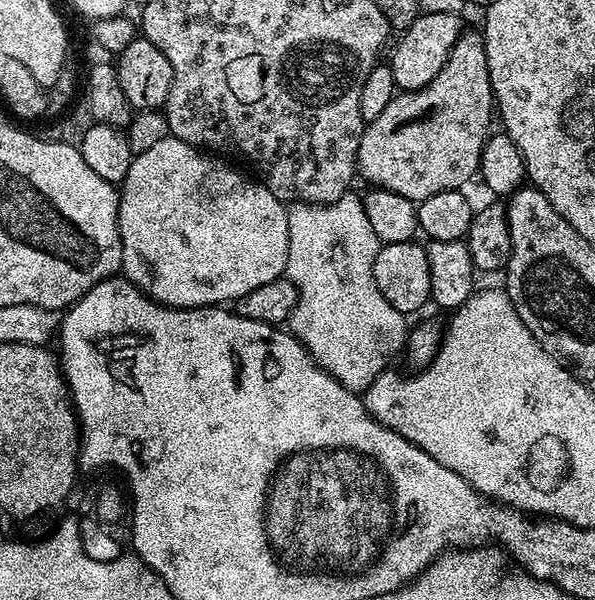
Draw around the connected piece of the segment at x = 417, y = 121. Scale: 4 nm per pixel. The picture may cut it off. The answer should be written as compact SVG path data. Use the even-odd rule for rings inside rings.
M462 31L455 42L443 70L414 92L394 94L383 112L364 125L357 151L357 172L366 180L366 185L391 190L391 194L403 194L403 198L420 202L431 194L456 192L464 189L469 179L478 175L481 166L481 151L491 135L489 123L495 120L495 105L491 78L487 70L485 38L480 31Z

